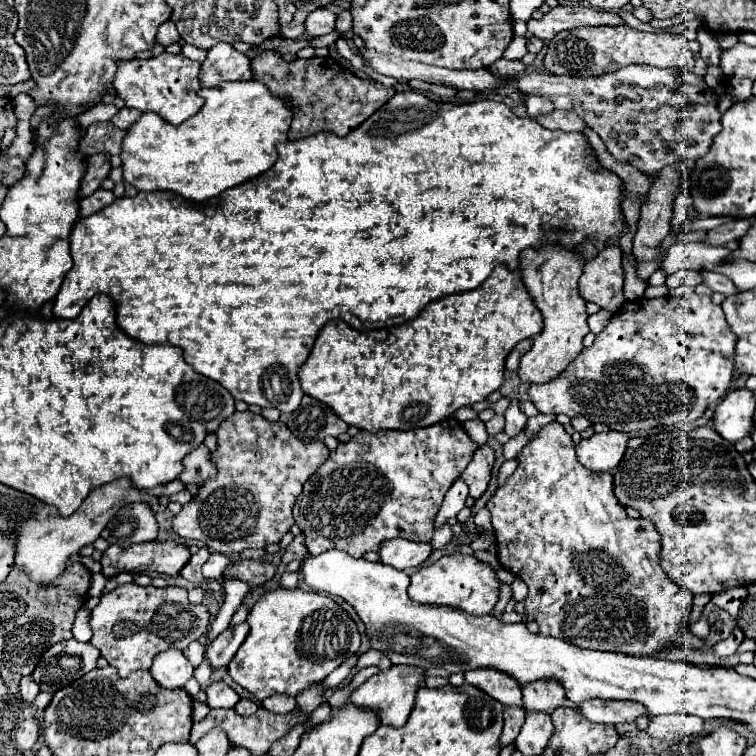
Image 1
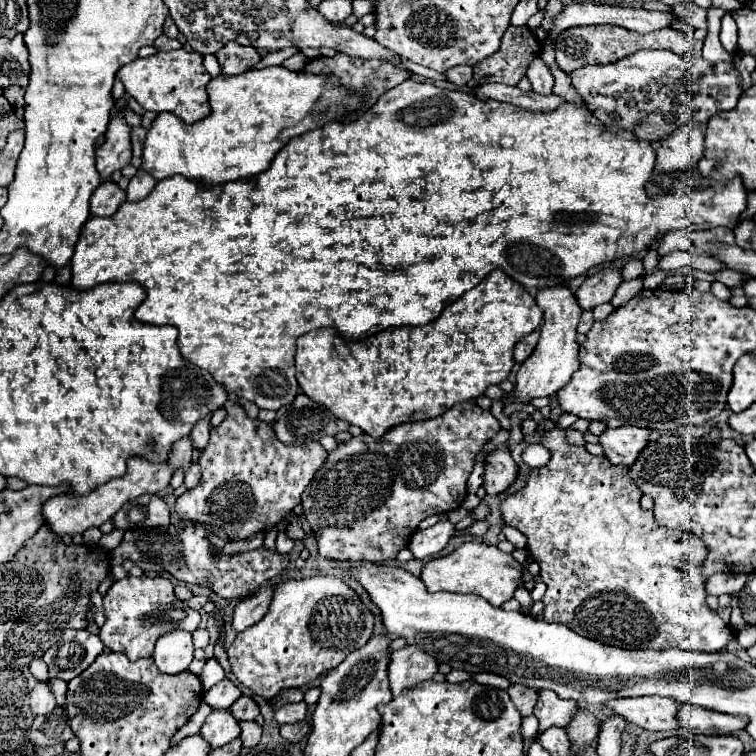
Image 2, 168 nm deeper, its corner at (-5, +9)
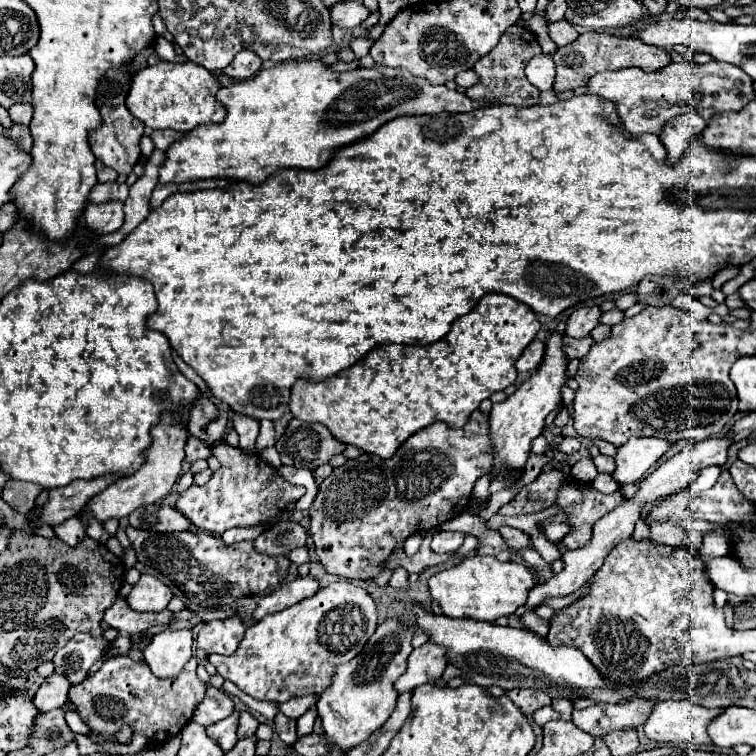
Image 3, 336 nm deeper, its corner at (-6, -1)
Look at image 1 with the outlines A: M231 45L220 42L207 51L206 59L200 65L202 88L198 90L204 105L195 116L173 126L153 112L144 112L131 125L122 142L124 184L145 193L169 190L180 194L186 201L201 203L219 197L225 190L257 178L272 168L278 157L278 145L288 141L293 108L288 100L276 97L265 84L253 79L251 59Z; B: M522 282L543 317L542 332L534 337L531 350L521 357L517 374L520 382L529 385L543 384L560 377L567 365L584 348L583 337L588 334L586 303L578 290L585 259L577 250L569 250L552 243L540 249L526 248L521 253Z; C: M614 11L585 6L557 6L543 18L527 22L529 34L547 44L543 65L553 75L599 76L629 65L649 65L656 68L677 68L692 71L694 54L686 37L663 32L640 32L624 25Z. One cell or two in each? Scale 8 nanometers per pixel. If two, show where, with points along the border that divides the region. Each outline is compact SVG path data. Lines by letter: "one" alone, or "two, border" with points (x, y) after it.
A: two, border (252, 79), (225, 81), (219, 85), (202, 87)
B: one
C: two, border (623, 25), (573, 27), (560, 31), (548, 43)

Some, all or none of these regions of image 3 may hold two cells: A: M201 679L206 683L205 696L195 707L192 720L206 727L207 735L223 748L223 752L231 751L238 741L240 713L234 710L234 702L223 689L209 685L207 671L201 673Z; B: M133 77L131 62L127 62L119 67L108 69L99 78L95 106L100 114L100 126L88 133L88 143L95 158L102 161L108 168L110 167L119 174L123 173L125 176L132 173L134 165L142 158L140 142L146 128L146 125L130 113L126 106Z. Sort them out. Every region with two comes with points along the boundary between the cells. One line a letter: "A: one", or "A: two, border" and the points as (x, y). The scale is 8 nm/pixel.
A: two, border (234, 710), (222, 719), (209, 724), (206, 728)
B: one

